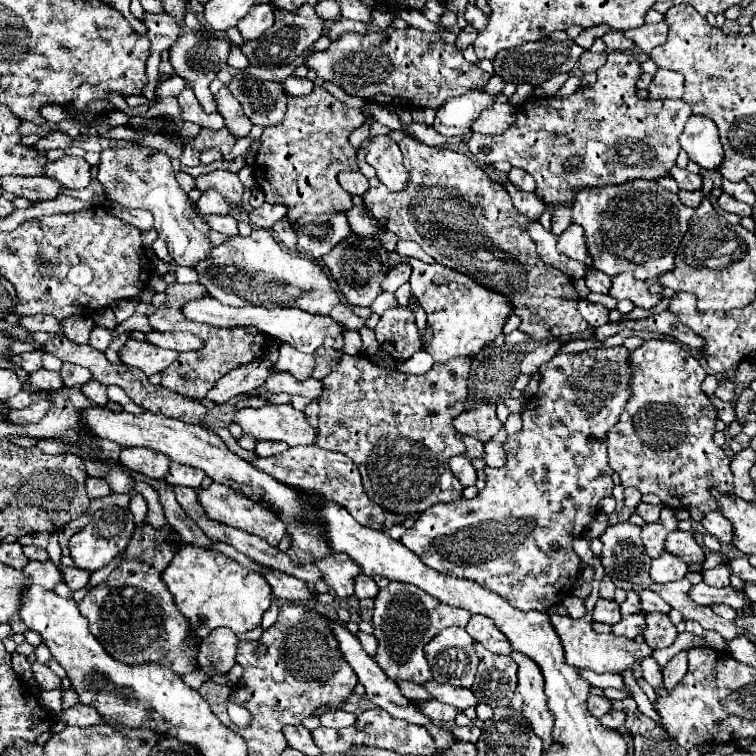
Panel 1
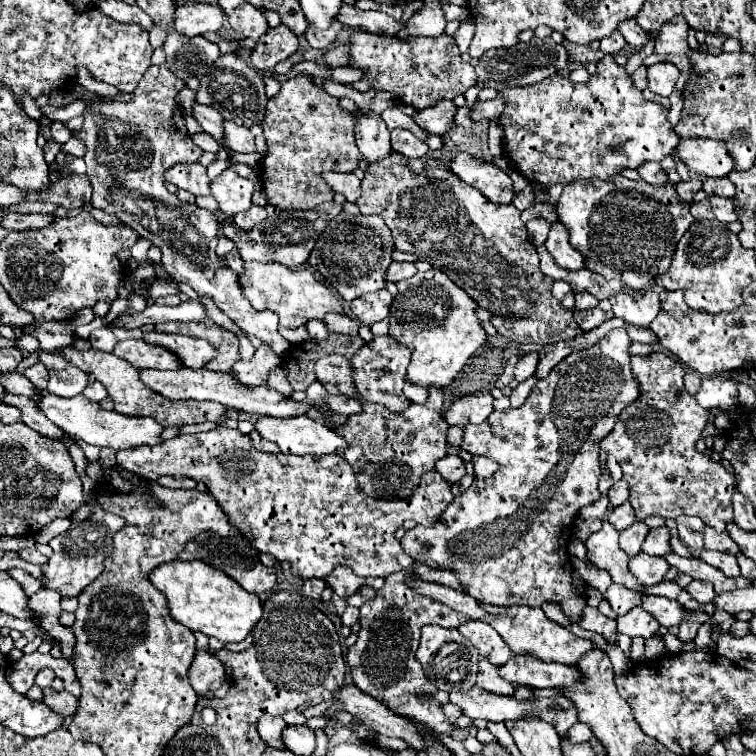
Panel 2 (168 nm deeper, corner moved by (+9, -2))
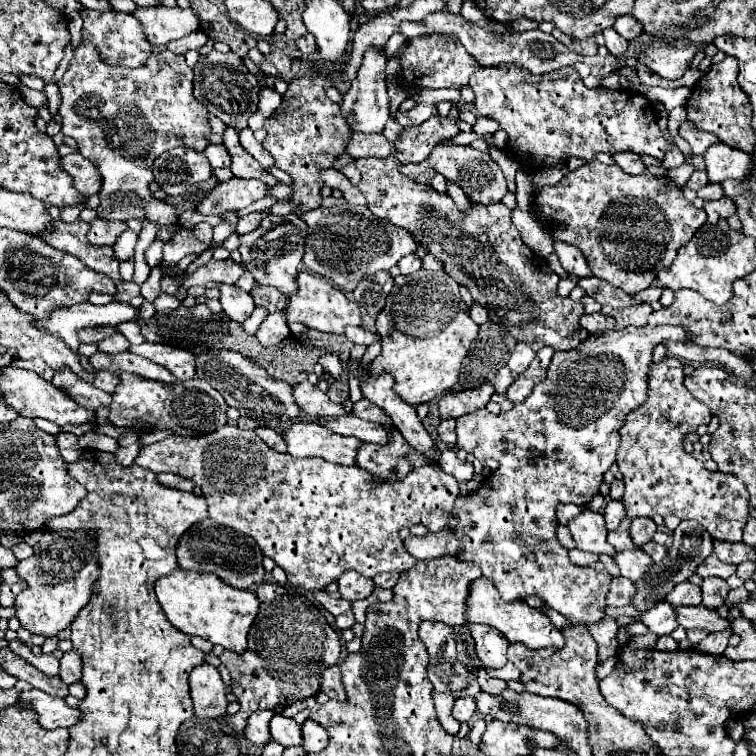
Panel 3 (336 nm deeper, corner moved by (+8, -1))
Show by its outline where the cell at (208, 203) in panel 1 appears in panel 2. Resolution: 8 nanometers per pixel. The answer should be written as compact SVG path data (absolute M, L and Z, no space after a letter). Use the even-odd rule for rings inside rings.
M177 163L165 171L165 179L193 195L209 195L207 169L199 163Z

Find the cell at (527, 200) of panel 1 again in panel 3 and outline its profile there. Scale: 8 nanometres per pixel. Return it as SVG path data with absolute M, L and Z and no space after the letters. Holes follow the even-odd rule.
M454 144L434 146L424 162L420 162L420 164L402 164L400 174L408 176L408 178L414 178L414 182L422 182L426 178L426 168L434 170L436 174L442 174L450 182L456 182L456 184L464 182L464 194L468 196L468 200L476 202L476 204L482 204L482 206L500 202L508 194L506 180L502 176L502 170L498 168L498 164L490 158L490 154L474 150L470 146L454 146Z

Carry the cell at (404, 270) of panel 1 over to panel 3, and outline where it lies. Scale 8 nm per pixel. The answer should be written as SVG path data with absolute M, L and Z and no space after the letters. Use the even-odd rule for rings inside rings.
M410 254L410 256L404 256L400 262L398 262L402 274L414 274L422 268L422 258L416 256L416 254Z

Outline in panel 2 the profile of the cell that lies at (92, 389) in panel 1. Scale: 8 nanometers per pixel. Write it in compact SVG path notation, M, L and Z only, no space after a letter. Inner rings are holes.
M95 381L93 385L87 385L85 387L85 391L83 391L83 397L85 399L91 399L91 401L103 401L105 397L107 397L107 389L99 383L99 381Z

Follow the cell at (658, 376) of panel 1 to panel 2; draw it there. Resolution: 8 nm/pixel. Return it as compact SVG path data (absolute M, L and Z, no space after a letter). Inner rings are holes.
M657 351L649 355L635 355L631 357L633 375L639 383L639 399L631 403L617 419L613 431L603 437L601 449L607 451L617 459L623 469L623 479L629 483L629 503L635 509L639 521L649 515L661 515L677 519L681 515L697 515L703 519L705 525L723 531L729 521L733 521L733 507L731 497L735 493L735 477L717 461L697 451L695 443L701 437L703 429L707 427L709 411L699 407L699 403L685 391L683 375L685 369L673 357Z

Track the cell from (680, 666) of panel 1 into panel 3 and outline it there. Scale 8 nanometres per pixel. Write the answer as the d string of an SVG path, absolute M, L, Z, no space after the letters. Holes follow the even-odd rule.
M706 578L700 588L702 588L702 604L712 610L722 606L724 598L730 592L730 586L726 584L726 580L720 580L720 578Z

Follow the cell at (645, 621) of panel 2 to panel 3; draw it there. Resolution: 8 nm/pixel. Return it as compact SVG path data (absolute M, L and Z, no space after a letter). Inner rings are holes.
M658 602L652 610L642 614L642 622L650 628L650 632L664 636L672 634L680 624L676 622L674 606L668 606L668 602Z

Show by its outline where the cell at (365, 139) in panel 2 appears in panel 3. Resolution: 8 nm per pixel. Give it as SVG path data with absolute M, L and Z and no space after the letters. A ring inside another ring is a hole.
M368 48L364 52L362 58L362 66L356 74L356 78L352 80L350 90L344 94L344 102L342 102L342 116L344 120L350 124L352 130L356 132L364 132L364 134L380 134L384 124L390 120L390 98L386 94L386 64L388 64L388 56L384 48Z

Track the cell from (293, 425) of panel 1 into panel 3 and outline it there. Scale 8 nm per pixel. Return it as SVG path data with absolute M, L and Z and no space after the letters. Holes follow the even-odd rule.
M296 422L284 432L288 442L288 452L298 458L324 458L328 462L356 464L356 452L362 446L356 438L344 438L342 434L332 434L332 430L316 422Z

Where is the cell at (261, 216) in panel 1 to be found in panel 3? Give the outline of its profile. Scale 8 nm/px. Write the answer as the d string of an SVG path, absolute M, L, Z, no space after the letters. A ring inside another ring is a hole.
M260 212L246 214L246 216L242 216L242 218L238 220L238 224L236 224L236 232L238 232L238 234L248 234L248 232L256 230L256 228L260 226L260 222L262 222L262 214L260 214Z

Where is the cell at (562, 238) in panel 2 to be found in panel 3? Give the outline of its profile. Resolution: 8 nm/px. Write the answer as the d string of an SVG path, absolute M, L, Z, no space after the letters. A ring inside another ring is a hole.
M556 240L556 242L554 242L554 252L556 252L556 256L560 258L560 264L564 266L564 270L566 270L568 274L574 274L574 276L578 276L578 278L594 276L592 270L590 270L590 266L588 266L588 262L586 262L586 258L584 258L584 254L582 254L576 246Z

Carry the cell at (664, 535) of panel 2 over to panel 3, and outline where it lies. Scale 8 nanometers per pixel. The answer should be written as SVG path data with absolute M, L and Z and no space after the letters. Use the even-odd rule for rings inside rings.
M634 518L630 524L630 538L636 546L650 542L654 532L656 532L656 524L652 522L652 518Z

